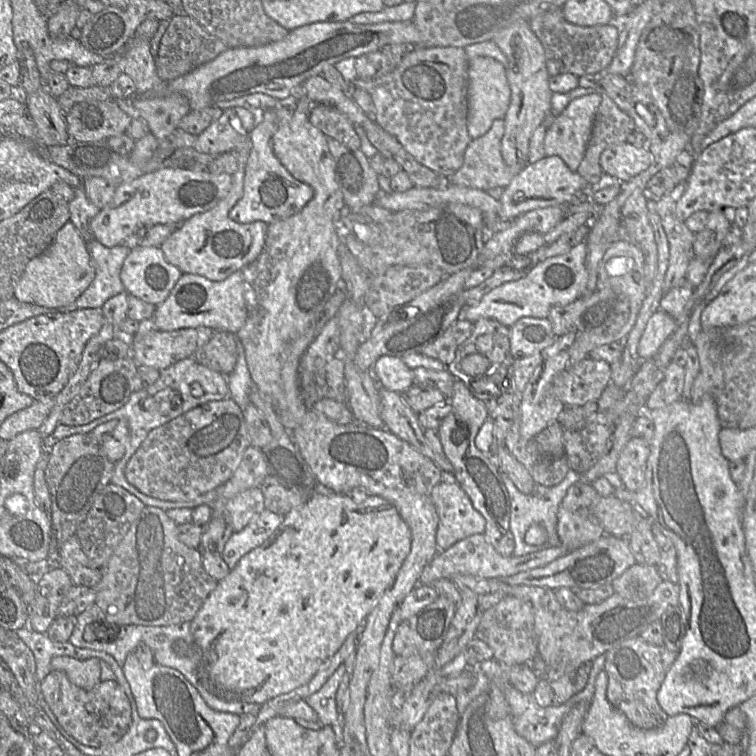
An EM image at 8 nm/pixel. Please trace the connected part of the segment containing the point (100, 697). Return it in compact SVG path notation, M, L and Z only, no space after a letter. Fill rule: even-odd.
M51 671L40 683L42 694L61 726L80 743L100 747L119 741L132 723L131 705L116 680L99 682L91 690L72 684L63 671Z

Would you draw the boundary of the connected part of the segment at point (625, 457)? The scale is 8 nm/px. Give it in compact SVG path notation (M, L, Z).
M630 438L619 455L616 473L624 487L632 493L636 493L644 484L649 454L647 442L640 438Z

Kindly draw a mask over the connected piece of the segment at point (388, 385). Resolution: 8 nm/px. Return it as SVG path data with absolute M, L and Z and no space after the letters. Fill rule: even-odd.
M381 356L373 364L371 372L379 387L401 393L414 383L413 369L396 356Z

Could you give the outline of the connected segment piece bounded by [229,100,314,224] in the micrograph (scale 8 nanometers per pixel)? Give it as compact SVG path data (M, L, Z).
M281 100L277 107L265 109L249 134L251 150L245 168L243 195L229 211L229 218L237 223L263 221L270 224L283 220L299 212L314 196L313 188L297 180L282 165L272 149L272 137L280 122L290 122L292 119L291 106Z

